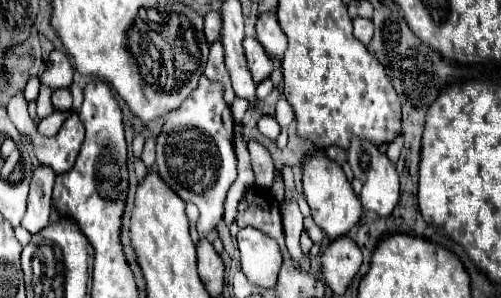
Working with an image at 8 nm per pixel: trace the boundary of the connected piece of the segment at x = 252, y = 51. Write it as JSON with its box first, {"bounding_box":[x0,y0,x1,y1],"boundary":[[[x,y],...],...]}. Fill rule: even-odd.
{"bounding_box":[244,37,272,83],"boundary":[[[246,37],[244,39],[244,55],[246,55],[248,69],[252,73],[254,83],[260,83],[266,77],[270,77],[270,73],[272,73],[272,59],[270,59],[270,55],[266,55],[264,47],[254,37]]]}

